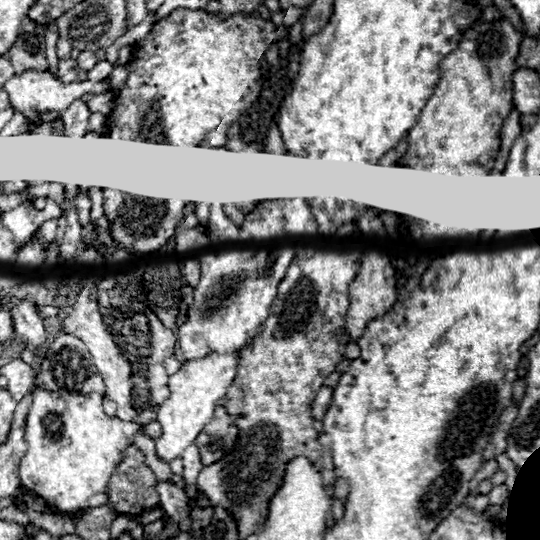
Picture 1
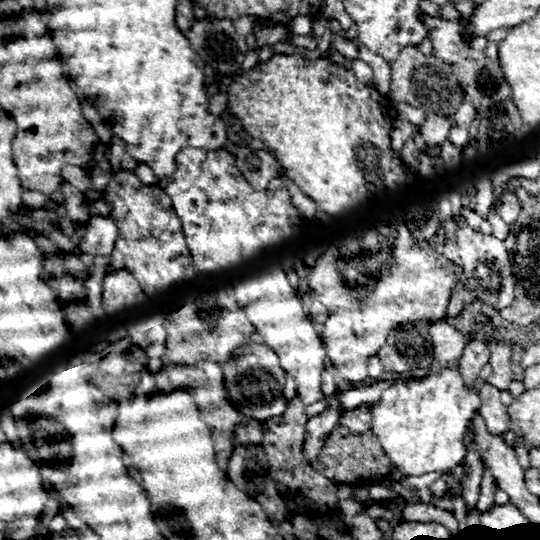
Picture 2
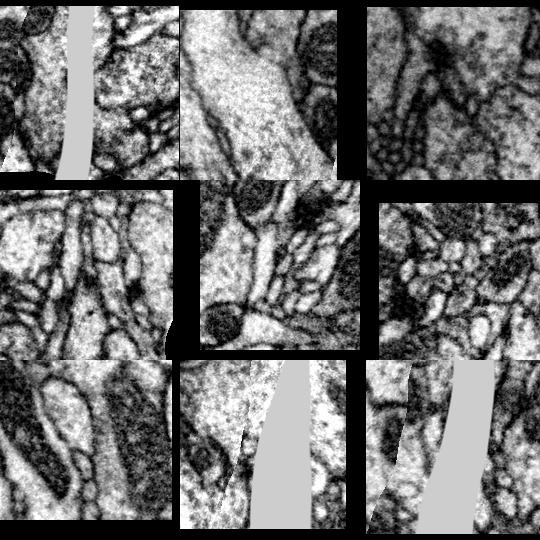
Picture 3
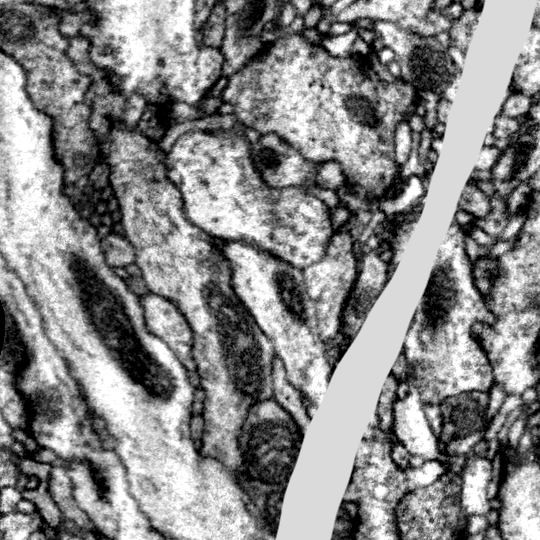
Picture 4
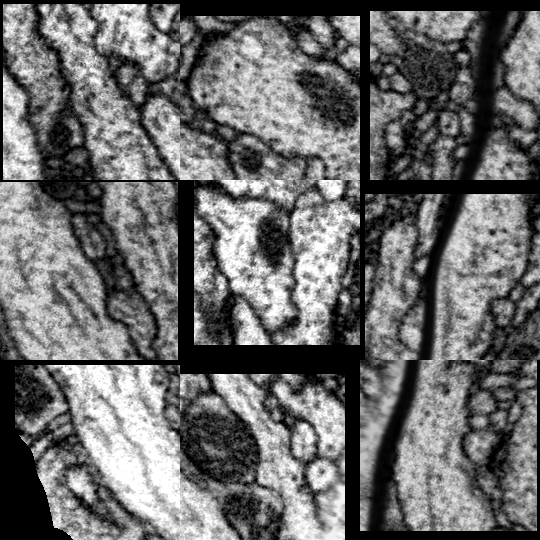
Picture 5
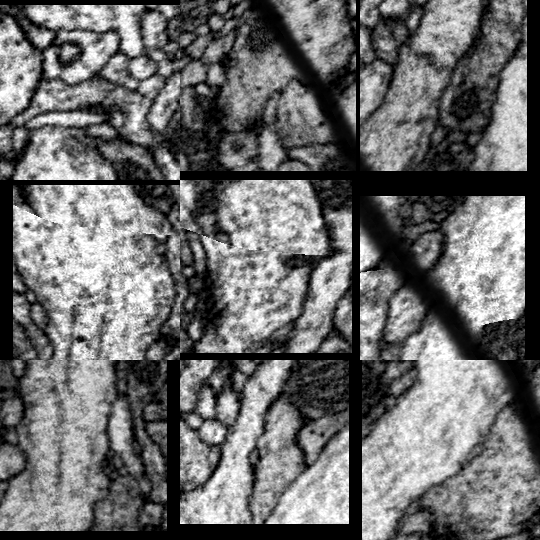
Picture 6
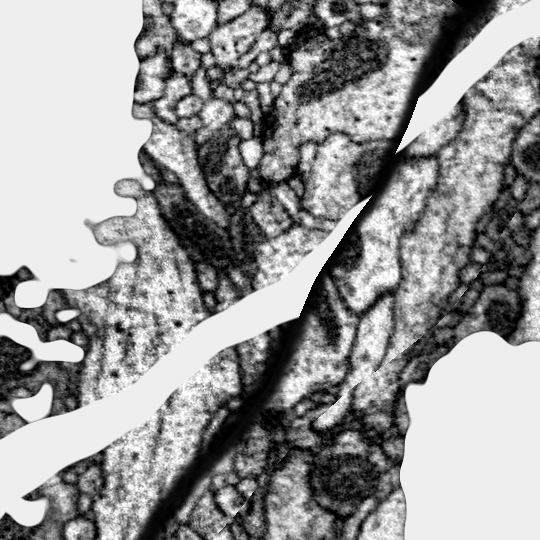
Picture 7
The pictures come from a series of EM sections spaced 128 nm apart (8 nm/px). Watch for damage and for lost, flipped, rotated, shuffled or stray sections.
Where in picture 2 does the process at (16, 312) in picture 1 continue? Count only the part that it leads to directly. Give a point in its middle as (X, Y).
(473, 358)

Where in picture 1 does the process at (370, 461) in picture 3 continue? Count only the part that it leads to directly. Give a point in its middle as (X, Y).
(193, 392)

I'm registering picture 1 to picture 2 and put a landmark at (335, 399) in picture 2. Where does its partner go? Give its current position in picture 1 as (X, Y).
(149, 442)

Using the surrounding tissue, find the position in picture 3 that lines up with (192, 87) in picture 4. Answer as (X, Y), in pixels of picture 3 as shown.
(496, 34)

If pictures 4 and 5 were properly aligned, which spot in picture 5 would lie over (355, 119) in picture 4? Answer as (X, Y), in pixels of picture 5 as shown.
(340, 125)

